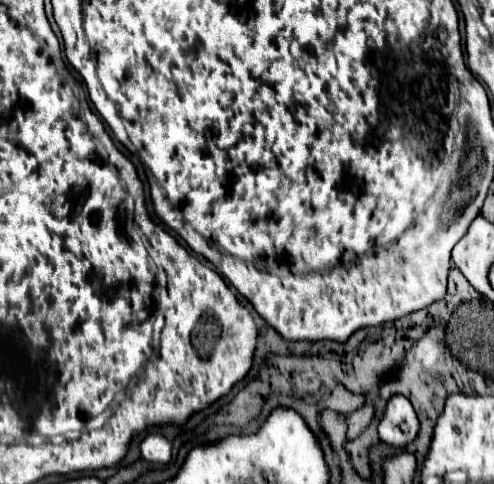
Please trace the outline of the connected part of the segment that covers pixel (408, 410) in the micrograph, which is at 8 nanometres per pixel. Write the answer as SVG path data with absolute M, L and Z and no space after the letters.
M393 396L387 402L383 420L379 422L379 436L385 444L405 448L419 434L419 416L405 396Z

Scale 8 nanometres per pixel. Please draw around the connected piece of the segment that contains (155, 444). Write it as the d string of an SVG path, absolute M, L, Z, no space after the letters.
M151 432L151 434L147 434L147 436L141 440L139 452L141 452L143 458L149 460L149 462L165 464L165 462L169 462L169 458L171 458L171 444L169 444L169 440L167 440L163 434Z

